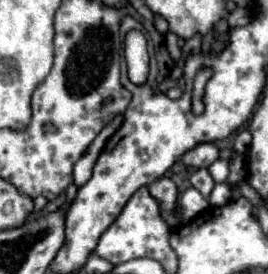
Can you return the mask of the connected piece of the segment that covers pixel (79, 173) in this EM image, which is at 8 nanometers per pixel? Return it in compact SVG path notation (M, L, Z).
M114 116L114 120L108 122L108 124L102 128L102 132L100 132L100 134L94 138L94 142L86 148L86 152L82 154L82 158L74 164L74 184L76 184L76 186L82 186L82 184L88 180L88 176L92 176L94 162L98 160L98 156L100 156L104 144L106 144L106 140L120 128L120 124L122 124L122 116Z

